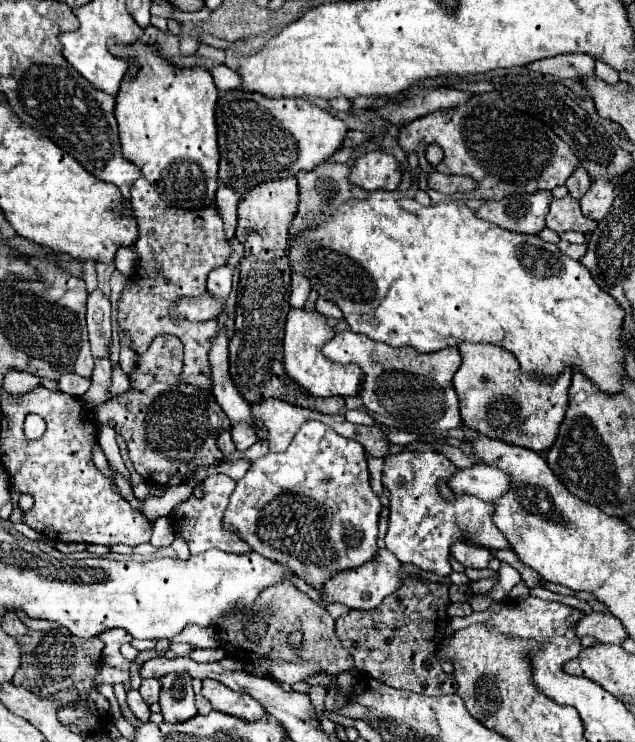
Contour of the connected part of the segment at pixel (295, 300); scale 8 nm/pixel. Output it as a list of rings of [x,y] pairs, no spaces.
[[[293,272],[291,278],[293,278],[293,282],[291,282],[291,288],[293,288],[293,292],[291,292],[291,306],[293,308],[303,308],[307,296],[311,292],[311,284],[299,272]]]

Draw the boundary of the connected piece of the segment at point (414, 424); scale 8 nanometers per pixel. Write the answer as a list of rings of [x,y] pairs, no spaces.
[[[337,332],[331,342],[323,346],[323,354],[339,364],[357,364],[365,374],[369,374],[371,364],[371,382],[369,394],[361,394],[363,404],[369,412],[387,418],[389,426],[395,426],[413,434],[439,434],[451,428],[461,426],[459,402],[453,388],[453,374],[461,366],[461,354],[457,348],[445,348],[433,354],[419,354],[413,348],[393,348],[383,342],[369,340],[365,334],[355,332]]]

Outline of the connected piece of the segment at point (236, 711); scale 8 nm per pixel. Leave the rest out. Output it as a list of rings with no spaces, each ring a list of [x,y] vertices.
[[[203,680],[203,696],[211,702],[215,710],[243,720],[259,720],[267,716],[267,710],[249,694],[233,692],[217,680]]]

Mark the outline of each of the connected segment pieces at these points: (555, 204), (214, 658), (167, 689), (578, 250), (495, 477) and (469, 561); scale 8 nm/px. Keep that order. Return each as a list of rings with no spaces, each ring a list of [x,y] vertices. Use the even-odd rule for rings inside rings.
[[[571,196],[563,198],[563,200],[553,200],[549,214],[547,214],[547,228],[555,230],[555,232],[565,232],[565,230],[575,230],[575,232],[593,232],[595,230],[595,222],[585,218],[581,214],[581,208],[575,200],[571,200]]]
[[[197,648],[197,650],[189,652],[189,658],[197,660],[197,662],[219,662],[223,656],[225,656],[225,652],[221,648],[217,648],[217,650],[199,650]]]
[[[169,674],[161,678],[161,714],[165,722],[185,722],[197,714],[189,674]]]
[[[561,240],[557,246],[559,246],[559,250],[561,250],[565,256],[569,256],[569,258],[573,258],[573,260],[579,260],[579,258],[585,254],[585,250],[587,250],[585,244],[569,244],[569,242],[563,242],[563,240]]]
[[[479,462],[471,468],[457,470],[449,478],[449,488],[453,492],[465,492],[485,502],[493,502],[509,490],[509,480],[511,478],[505,472]]]
[[[455,542],[451,548],[453,558],[457,558],[465,568],[487,568],[491,560],[491,552],[481,546],[473,546],[467,542]]]

